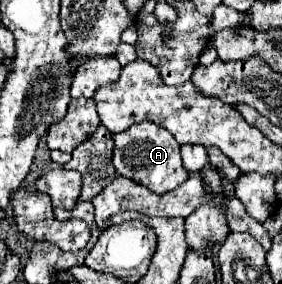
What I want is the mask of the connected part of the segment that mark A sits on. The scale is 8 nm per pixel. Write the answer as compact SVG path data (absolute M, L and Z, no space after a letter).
M153 122L133 124L125 132L113 134L113 140L115 140L113 166L119 176L131 178L137 184L147 186L155 194L171 192L189 178L189 172L183 168L183 162L179 156L179 144L167 130L155 126Z

